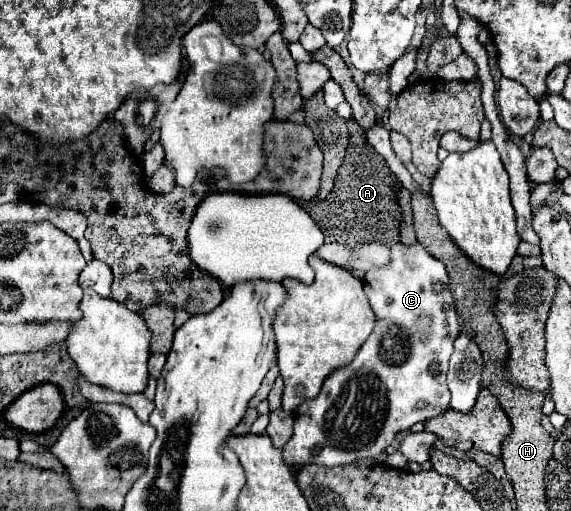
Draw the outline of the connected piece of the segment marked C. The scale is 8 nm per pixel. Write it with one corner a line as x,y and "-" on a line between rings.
394,244
388,266
370,270
364,276
364,290
376,314
376,328
358,350
352,364
332,372
314,400
304,400
294,412
294,436
284,446
284,462
288,466
320,464
326,468
346,466
360,458
382,454
402,430
410,430
416,422
444,414
450,404
446,386
446,370
452,354
454,338
460,334
460,320
448,290
448,272
442,262
432,258
422,244

